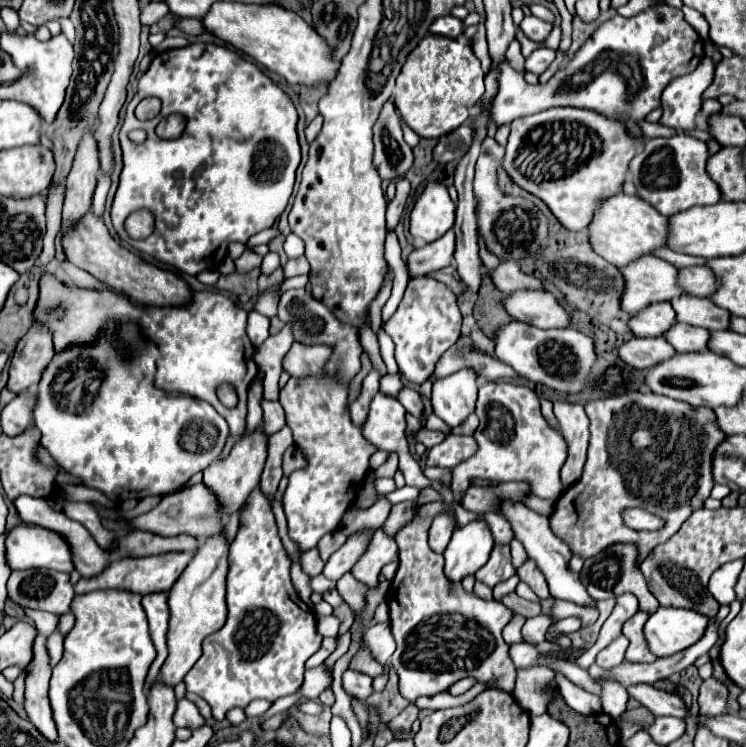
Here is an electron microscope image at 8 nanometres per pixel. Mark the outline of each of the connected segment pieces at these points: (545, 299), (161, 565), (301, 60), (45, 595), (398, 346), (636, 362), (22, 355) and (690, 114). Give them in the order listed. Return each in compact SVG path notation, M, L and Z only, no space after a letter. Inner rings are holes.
M519 290L519 292L505 294L503 308L507 310L509 316L513 316L513 320L527 322L527 324L537 326L537 328L569 328L571 326L569 314L559 306L555 296L551 292L545 292L545 290Z
M167 552L159 556L147 556L147 558L111 558L111 564L99 576L93 576L93 580L79 580L75 584L77 594L87 594L93 590L129 590L135 594L149 594L149 592L169 592L169 588L175 584L179 574L185 570L187 562L193 558L193 552Z
M215 2L209 16L201 18L201 24L203 28L207 28L207 34L245 52L257 64L265 66L271 72L277 72L291 84L329 84L339 70L339 62L331 60L327 42L303 18L299 18L291 10L283 10L281 6Z
M15 570L7 580L9 598L21 608L67 614L75 596L69 574L55 570Z
M421 276L409 280L397 312L385 324L385 332L395 342L395 362L399 372L413 384L423 384L431 378L441 354L457 342L461 334L461 312L455 294L441 282Z
M663 336L659 338L629 338L619 346L619 358L633 370L649 370L651 366L671 358L675 350Z
M31 326L23 340L17 344L11 358L7 390L21 394L29 388L35 388L41 380L43 368L47 368L53 354L51 334L39 326Z
M703 60L699 68L689 72L687 76L675 78L661 96L663 114L659 124L675 128L675 130L693 130L695 116L701 110L701 96L709 88L713 80L713 62Z

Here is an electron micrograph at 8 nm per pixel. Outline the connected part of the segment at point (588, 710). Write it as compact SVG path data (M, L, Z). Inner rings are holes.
M557 674L555 680L557 680L557 684L561 688L561 696L569 708L573 708L575 712L586 716L601 712L601 698L599 696L589 694L583 688L575 686L563 674Z

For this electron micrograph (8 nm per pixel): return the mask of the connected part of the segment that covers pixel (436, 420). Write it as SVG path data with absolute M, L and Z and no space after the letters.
M433 413L427 417L425 427L430 430L441 430L445 434L450 434L452 431L452 428Z

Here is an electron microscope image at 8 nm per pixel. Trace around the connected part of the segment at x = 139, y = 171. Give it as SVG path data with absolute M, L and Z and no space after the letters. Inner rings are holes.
M197 42L185 48L159 52L153 58L149 70L139 78L137 92L127 104L123 126L119 130L123 150L123 170L119 186L111 206L113 228L119 238L131 244L135 250L153 256L155 260L177 268L183 274L197 276L203 270L217 270L231 242L247 242L253 234L271 228L283 214L289 196L293 192L295 170L299 166L299 142L297 142L297 112L289 96L265 76L257 64L245 60L237 52L223 44ZM145 96L157 96L163 106L161 112L151 120L137 120L133 110ZM181 112L187 118L187 126L179 138L159 138L155 126L169 114ZM135 128L147 132L143 144L133 144L127 134ZM135 210L149 210L155 218L155 230L145 240L131 240L123 230L125 218Z

